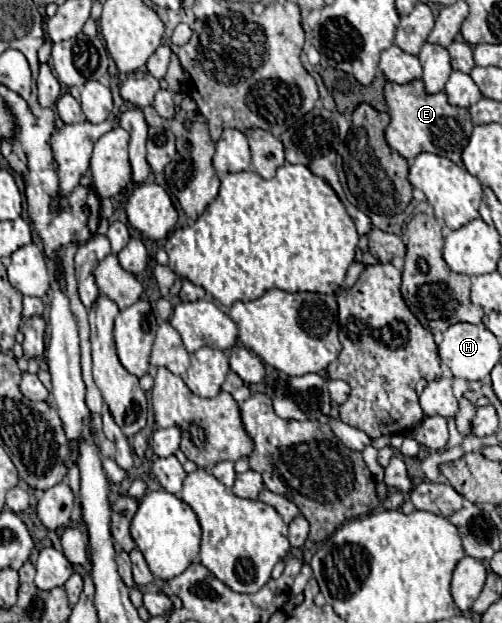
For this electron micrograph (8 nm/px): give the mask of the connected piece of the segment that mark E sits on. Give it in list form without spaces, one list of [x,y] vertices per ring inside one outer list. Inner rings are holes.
[[[412,80],[408,84],[388,82],[384,86],[384,96],[388,102],[388,112],[392,116],[386,128],[386,142],[406,160],[414,160],[422,152],[432,152],[462,164],[460,154],[466,148],[472,134],[472,120],[468,108],[450,106],[444,92],[426,94],[422,80]]]

